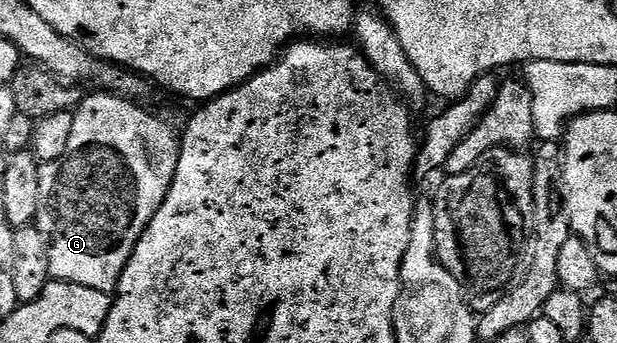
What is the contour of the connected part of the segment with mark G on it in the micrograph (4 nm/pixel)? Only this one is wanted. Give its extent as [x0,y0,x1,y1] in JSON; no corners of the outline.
[35,93,181,293]

